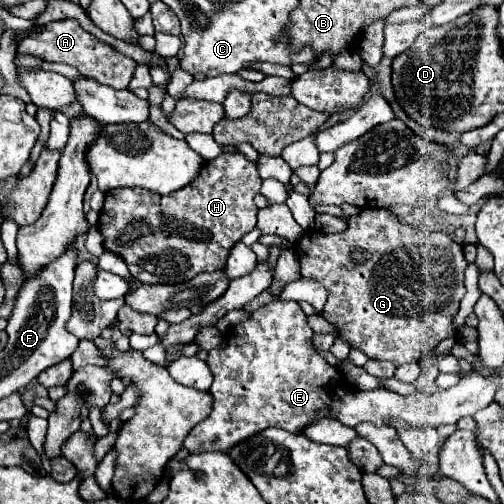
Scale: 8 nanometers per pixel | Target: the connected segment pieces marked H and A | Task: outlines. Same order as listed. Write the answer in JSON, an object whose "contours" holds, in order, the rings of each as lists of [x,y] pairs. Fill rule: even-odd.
{"contours":[[[[240,151],[206,161],[200,177],[172,195],[120,187],[106,193],[100,211],[104,247],[126,259],[140,283],[184,283],[204,271],[224,269],[230,249],[256,227],[254,195],[262,179],[256,163]]],[[[64,19],[64,21],[54,21],[48,23],[46,29],[42,31],[34,31],[30,37],[26,37],[20,47],[18,53],[30,53],[36,55],[44,61],[54,61],[54,63],[66,63],[76,67],[82,75],[96,79],[98,83],[110,85],[114,89],[126,89],[134,71],[136,71],[136,61],[122,55],[118,49],[114,49],[112,45],[96,39],[94,35],[90,35],[88,31],[84,31],[80,27],[78,21],[72,19]]]]}

